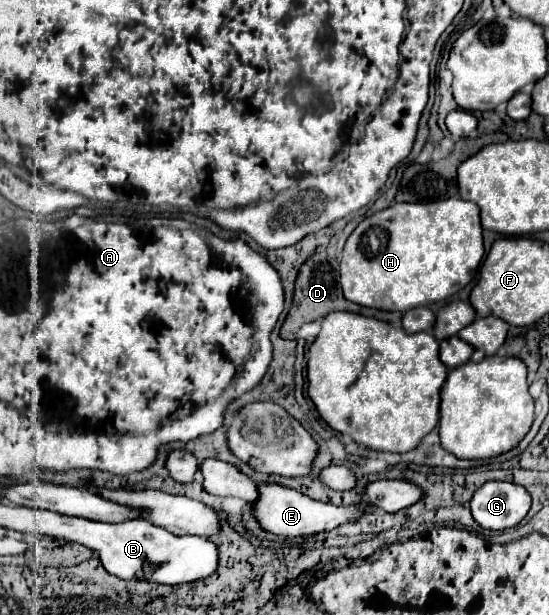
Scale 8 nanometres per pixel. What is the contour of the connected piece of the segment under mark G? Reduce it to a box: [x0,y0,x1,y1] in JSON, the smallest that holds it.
[470,481,530,529]

